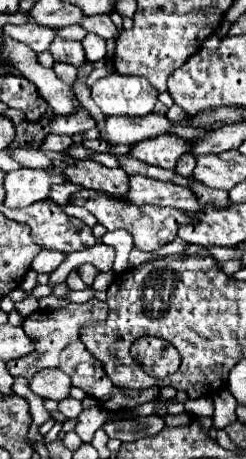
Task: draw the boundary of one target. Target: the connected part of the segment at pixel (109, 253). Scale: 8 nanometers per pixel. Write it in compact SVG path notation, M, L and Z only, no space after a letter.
M95 244L93 248L85 248L85 250L77 252L77 254L73 252L73 254L69 254L65 258L65 262L55 272L51 272L49 286L65 282L67 274L73 268L77 268L77 266L81 266L85 262L93 264L99 272L109 272L109 270L113 270L113 258L115 258L115 250L111 246L107 246L107 244Z

